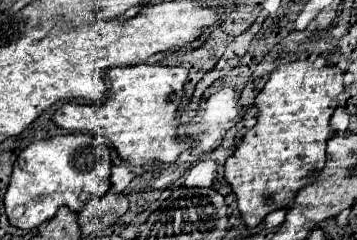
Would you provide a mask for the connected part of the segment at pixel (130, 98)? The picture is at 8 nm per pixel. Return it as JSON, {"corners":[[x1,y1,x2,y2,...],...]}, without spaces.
{"corners":[[138,64,128,67,115,67,110,69,105,78,111,82,110,97,104,103,92,103,92,105,76,105,76,103,60,103,54,113,54,123,66,131,72,133,92,133,108,139,114,149,118,151,118,157,122,161,128,161,130,165,148,165,148,163,174,163,182,151,186,151,190,145,186,141,178,141,178,109,182,105,184,97,184,83,188,81,188,71,184,67,164,67,155,64]]}

